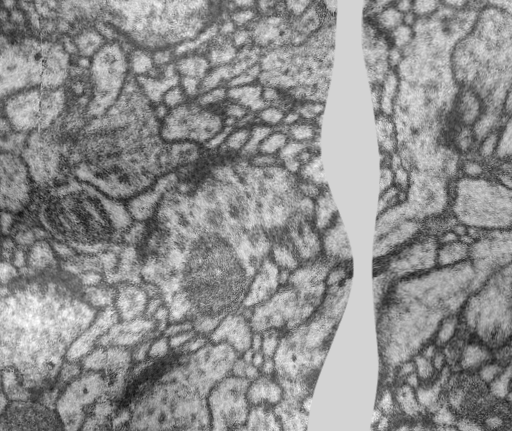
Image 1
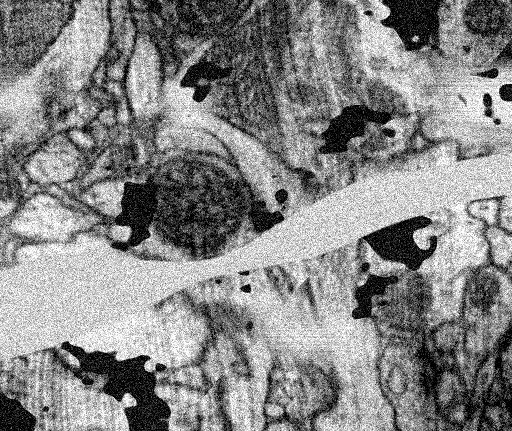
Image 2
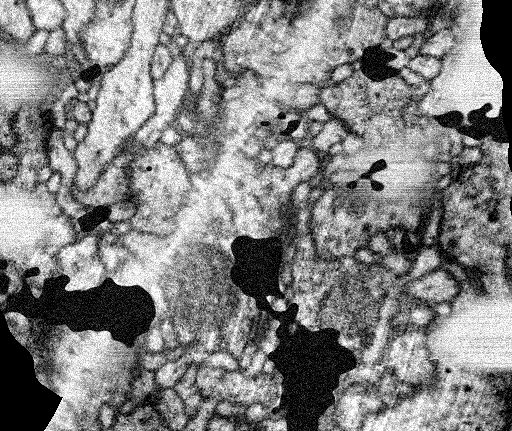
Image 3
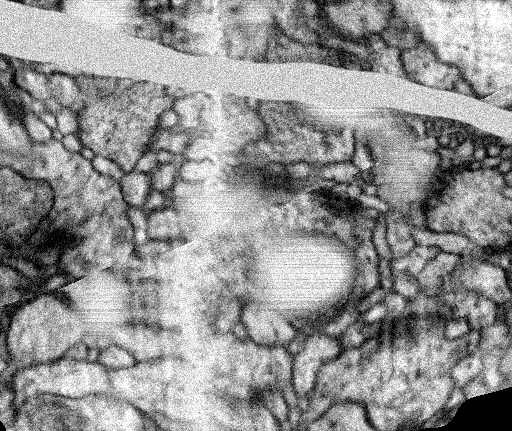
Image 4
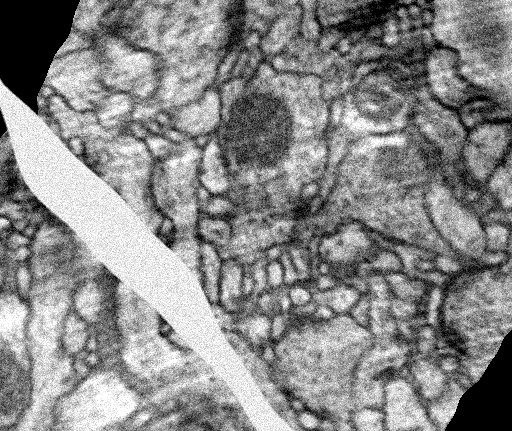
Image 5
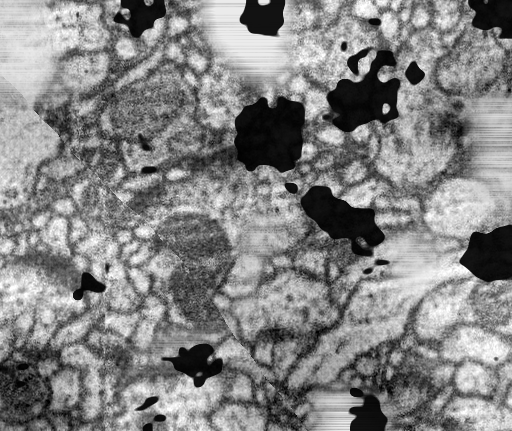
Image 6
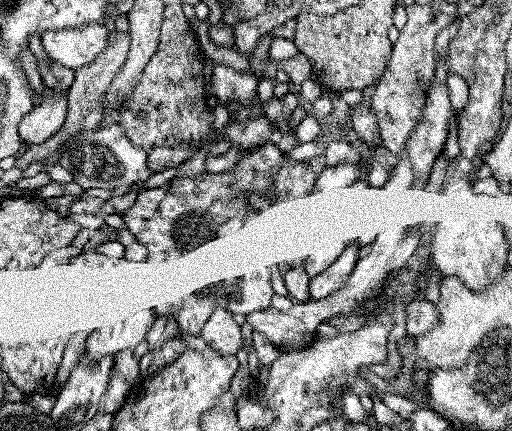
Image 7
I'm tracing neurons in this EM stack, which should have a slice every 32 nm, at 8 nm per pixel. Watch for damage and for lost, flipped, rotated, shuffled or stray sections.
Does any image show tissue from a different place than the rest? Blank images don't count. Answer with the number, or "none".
2

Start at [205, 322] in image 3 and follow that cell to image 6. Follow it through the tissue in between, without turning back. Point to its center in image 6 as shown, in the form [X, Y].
[184, 239]

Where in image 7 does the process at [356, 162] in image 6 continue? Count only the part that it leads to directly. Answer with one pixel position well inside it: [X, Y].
[319, 258]

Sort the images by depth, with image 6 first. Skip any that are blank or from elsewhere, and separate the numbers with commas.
6, 3, 4, 1, 5, 7

